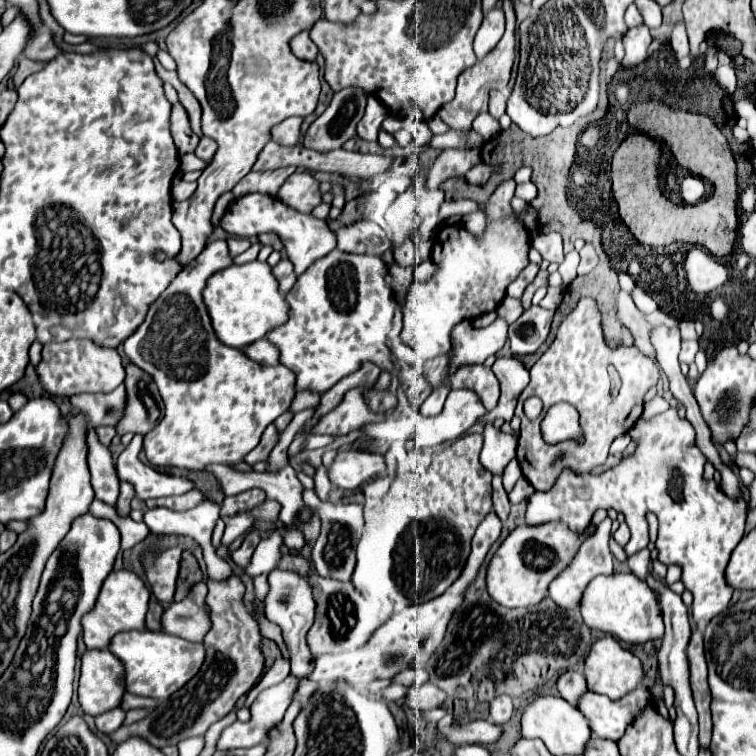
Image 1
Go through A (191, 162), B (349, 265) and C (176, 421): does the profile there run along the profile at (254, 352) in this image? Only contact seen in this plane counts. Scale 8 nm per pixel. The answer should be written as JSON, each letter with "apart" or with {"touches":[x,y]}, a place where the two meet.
{"A":"apart","B":{"touches":[275,348]},"C":{"touches":[255,361]}}

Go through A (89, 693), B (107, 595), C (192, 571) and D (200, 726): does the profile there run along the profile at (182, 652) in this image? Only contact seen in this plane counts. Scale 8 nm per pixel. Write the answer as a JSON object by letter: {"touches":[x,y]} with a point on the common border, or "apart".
{"A":{"touches":[121,664]},"B":{"touches":[123,631]},"C":"apart","D":{"touches":[190,678]}}

